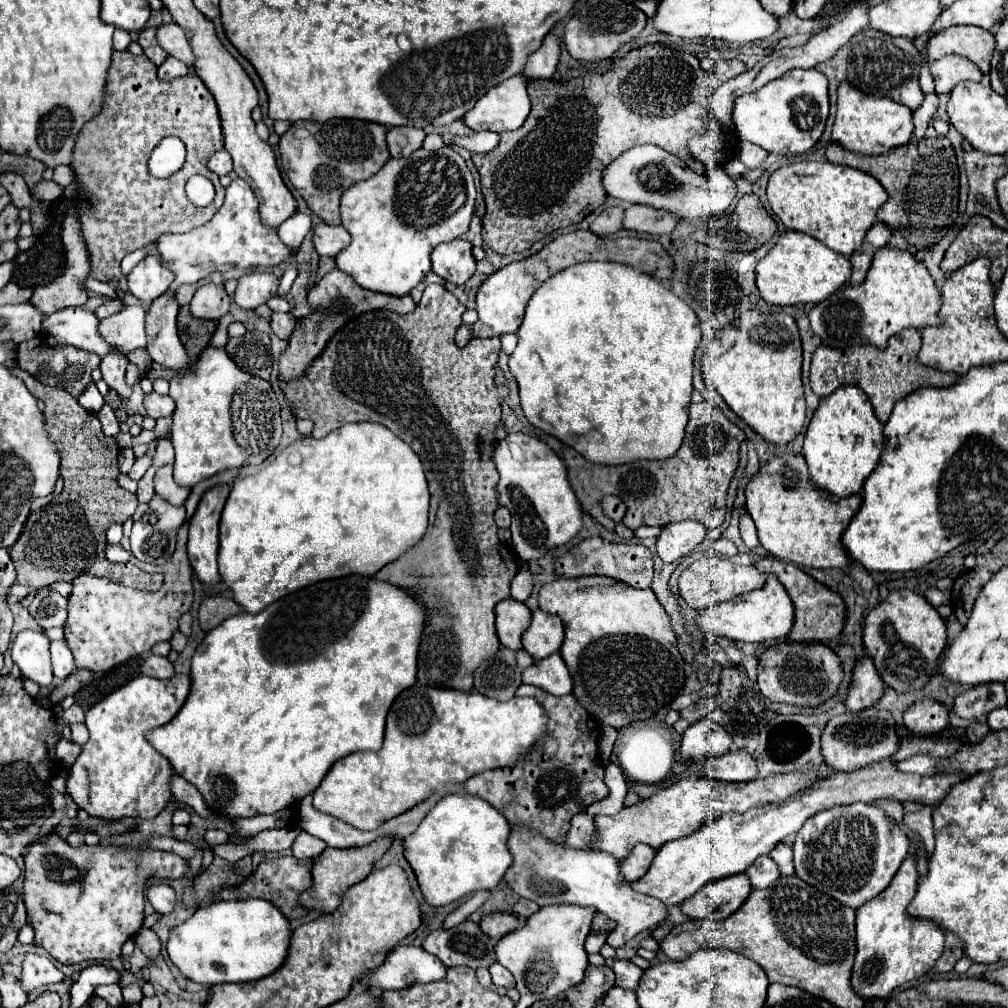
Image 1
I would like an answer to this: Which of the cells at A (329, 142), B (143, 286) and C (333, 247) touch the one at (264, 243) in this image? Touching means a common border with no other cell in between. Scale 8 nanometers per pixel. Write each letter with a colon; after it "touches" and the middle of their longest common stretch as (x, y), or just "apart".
A: apart
B: touches (165, 266)
C: apart

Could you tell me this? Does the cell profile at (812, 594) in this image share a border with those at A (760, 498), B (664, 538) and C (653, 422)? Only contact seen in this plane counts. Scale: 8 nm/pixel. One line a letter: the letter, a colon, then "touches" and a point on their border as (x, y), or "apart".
A: touches (787, 561)
B: apart
C: apart

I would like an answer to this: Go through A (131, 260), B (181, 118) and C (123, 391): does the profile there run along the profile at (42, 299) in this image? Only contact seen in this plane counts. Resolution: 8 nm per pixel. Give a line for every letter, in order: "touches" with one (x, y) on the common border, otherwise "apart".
A: apart
B: touches (82, 238)
C: apart

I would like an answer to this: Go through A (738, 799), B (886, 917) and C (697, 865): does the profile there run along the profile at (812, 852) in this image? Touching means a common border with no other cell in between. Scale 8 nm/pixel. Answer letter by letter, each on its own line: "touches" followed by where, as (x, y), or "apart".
A: apart
B: touches (890, 881)
C: touches (830, 807)

